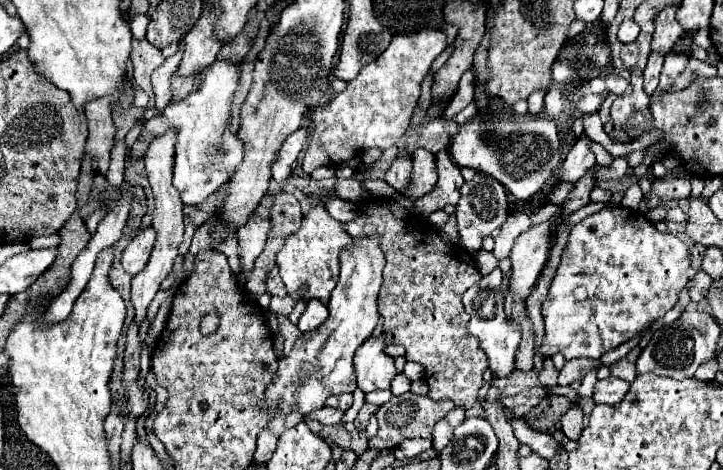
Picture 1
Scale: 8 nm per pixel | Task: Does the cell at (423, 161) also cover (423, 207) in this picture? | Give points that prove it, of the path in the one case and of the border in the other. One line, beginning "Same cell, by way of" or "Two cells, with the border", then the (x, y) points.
Two cells, with the border (414, 202), (416, 199), (426, 196), (436, 186), (438, 174), (435, 156)

